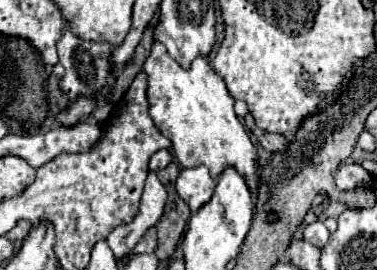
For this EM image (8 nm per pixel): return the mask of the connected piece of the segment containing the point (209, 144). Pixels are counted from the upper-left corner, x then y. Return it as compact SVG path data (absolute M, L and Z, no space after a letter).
M154 43L150 57L144 63L148 75L148 103L154 125L172 141L172 149L182 167L206 165L216 179L226 167L234 167L248 183L250 191L258 193L258 155L246 127L234 113L234 99L226 83L216 75L204 57L194 59L190 69L180 67L162 43Z

